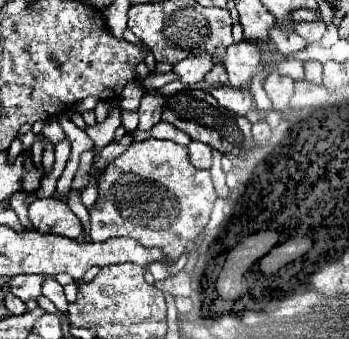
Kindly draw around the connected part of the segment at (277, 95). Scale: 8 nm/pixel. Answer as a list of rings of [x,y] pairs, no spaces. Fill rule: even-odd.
[[[272,71],[264,79],[264,89],[272,101],[274,111],[290,111],[290,99],[294,95],[294,81],[290,77],[282,77],[278,71]]]

